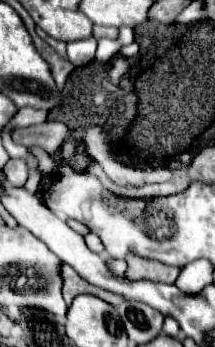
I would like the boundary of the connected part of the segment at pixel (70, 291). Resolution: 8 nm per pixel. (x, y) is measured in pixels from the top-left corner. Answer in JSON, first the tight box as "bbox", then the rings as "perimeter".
{"bbox":[59,262,117,306],"perimeter":[[[61,262],[59,274],[63,278],[63,298],[65,298],[67,304],[71,304],[71,300],[75,296],[79,296],[79,294],[93,294],[93,296],[97,296],[97,298],[101,298],[101,300],[117,306],[117,294],[111,294],[111,292],[107,292],[103,288],[97,288],[97,286],[89,284],[71,266],[67,266],[67,264]]]}

